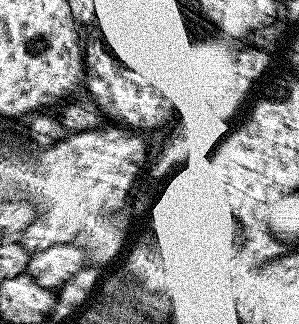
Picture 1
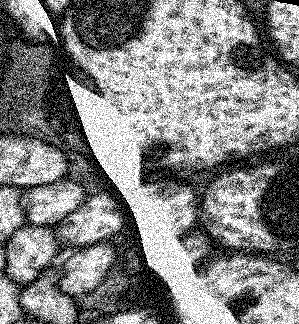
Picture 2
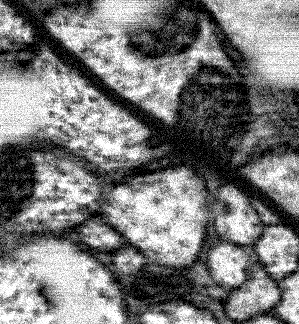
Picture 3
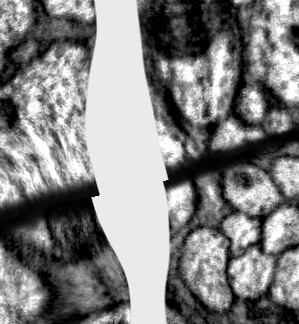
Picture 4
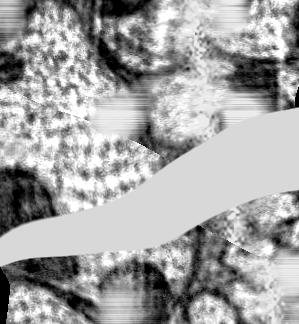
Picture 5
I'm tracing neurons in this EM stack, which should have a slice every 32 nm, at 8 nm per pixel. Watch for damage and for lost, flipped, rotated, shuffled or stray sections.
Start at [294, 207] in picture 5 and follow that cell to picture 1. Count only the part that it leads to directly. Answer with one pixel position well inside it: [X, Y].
[11, 218]

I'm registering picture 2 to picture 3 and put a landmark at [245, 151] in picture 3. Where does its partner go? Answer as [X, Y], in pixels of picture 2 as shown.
[48, 134]

